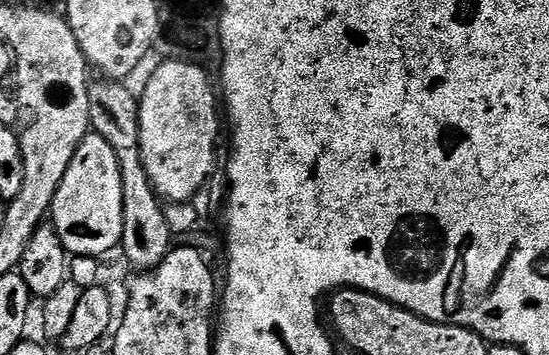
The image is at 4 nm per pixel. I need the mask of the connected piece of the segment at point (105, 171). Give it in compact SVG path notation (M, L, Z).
M91 133L78 146L72 157L72 165L68 165L68 173L64 173L64 181L60 181L60 189L56 189L50 215L54 230L71 256L103 257L121 244L124 233L124 189L116 153L112 153L112 145L108 145L104 137Z

